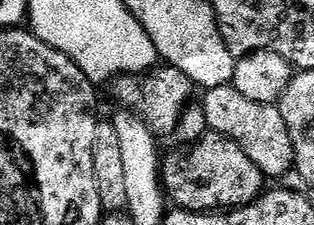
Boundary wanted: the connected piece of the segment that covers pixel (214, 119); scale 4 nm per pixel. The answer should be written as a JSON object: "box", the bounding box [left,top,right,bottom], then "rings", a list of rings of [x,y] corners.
{"box":[203,84,294,179],"rings":[[[232,84],[214,87],[203,96],[209,130],[238,143],[238,147],[242,147],[242,151],[246,151],[250,160],[263,171],[265,178],[280,179],[294,168],[294,143],[290,139],[290,127],[286,127],[286,119],[282,119],[279,104],[254,103],[254,99],[246,99],[246,95],[240,94]]]}

